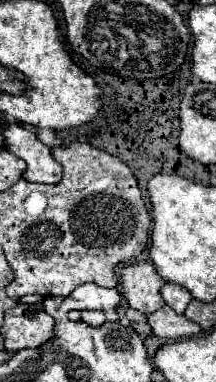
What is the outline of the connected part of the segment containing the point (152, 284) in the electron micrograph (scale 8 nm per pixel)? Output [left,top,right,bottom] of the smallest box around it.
[121,262,165,314]

